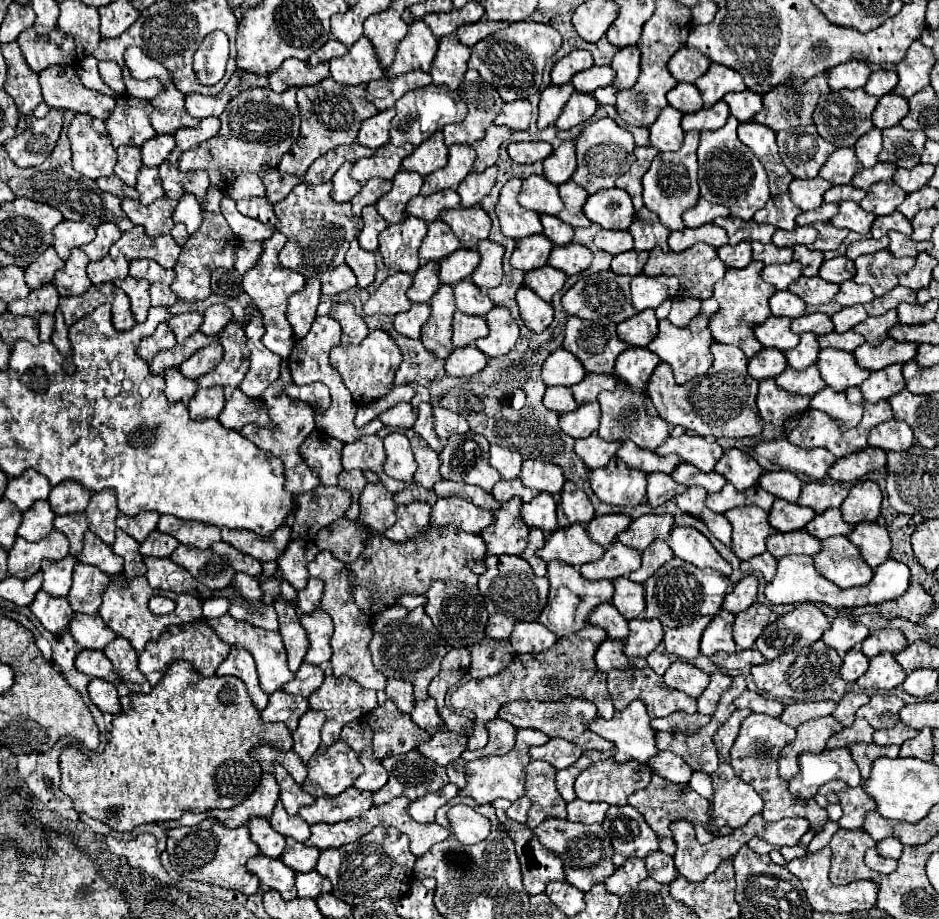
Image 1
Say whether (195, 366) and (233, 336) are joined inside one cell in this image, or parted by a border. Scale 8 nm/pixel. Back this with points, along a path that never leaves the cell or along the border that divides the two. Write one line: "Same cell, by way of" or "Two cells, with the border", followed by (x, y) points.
Two cells, with the border (196, 381), (201, 376), (208, 374), (221, 362), (224, 350), (220, 345)

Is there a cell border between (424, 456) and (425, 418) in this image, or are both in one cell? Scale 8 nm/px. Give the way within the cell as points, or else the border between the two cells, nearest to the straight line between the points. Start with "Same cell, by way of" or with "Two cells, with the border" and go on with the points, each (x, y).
Two cells, with the border (413, 429), (419, 436), (422, 436), (427, 441), (427, 444), (429, 444), (429, 446), (435, 452), (439, 453)

